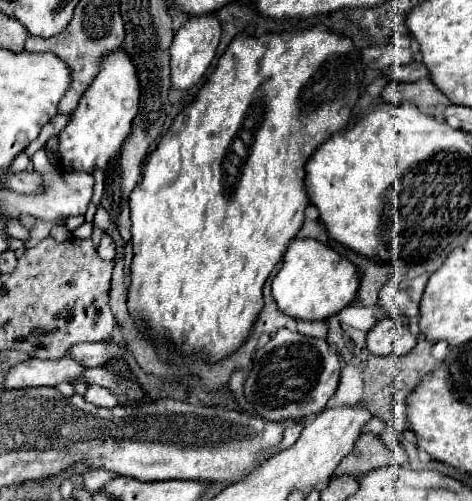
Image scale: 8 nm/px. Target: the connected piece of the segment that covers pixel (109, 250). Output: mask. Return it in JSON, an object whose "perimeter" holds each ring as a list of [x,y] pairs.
{"perimeter":[[[106,233],[103,236],[98,245],[98,255],[104,260],[113,260],[116,254],[116,245],[114,240]]]}

